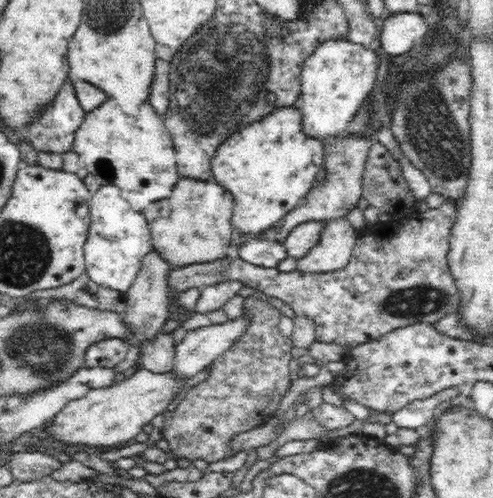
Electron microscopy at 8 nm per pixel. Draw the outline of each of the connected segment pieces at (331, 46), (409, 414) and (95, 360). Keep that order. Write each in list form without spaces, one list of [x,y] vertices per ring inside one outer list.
[[[325,40],[305,60],[300,74],[300,95],[295,104],[303,116],[303,130],[322,141],[344,132],[376,84],[378,56],[350,40]]]
[[[450,387],[436,392],[434,396],[428,396],[426,400],[414,400],[408,403],[404,408],[392,413],[392,421],[385,424],[386,434],[394,434],[399,428],[415,429],[428,424],[428,421],[432,420],[431,416],[436,405],[456,395],[455,387]]]
[[[107,338],[96,341],[96,344],[88,346],[88,350],[84,353],[83,366],[86,368],[115,367],[126,358],[128,350],[130,350],[129,344],[122,339]]]

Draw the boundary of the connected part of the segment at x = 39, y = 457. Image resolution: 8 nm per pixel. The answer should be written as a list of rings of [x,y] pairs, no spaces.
[[[16,452],[6,463],[14,480],[33,481],[48,476],[53,470],[62,466],[63,462],[52,455],[39,452]]]

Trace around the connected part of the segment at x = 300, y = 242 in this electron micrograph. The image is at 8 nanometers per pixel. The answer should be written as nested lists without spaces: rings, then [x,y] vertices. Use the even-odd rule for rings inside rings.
[[[322,220],[304,222],[304,224],[296,226],[296,228],[288,234],[288,237],[283,243],[286,251],[288,251],[289,257],[297,260],[304,258],[308,251],[318,245],[323,229],[326,226],[327,222]]]

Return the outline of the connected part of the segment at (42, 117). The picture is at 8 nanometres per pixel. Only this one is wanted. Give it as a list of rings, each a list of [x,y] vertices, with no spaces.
[[[66,78],[64,84],[56,92],[56,96],[36,116],[25,130],[28,131],[33,148],[42,152],[62,154],[72,150],[76,129],[81,125],[87,113],[80,105],[74,88],[74,79]]]

